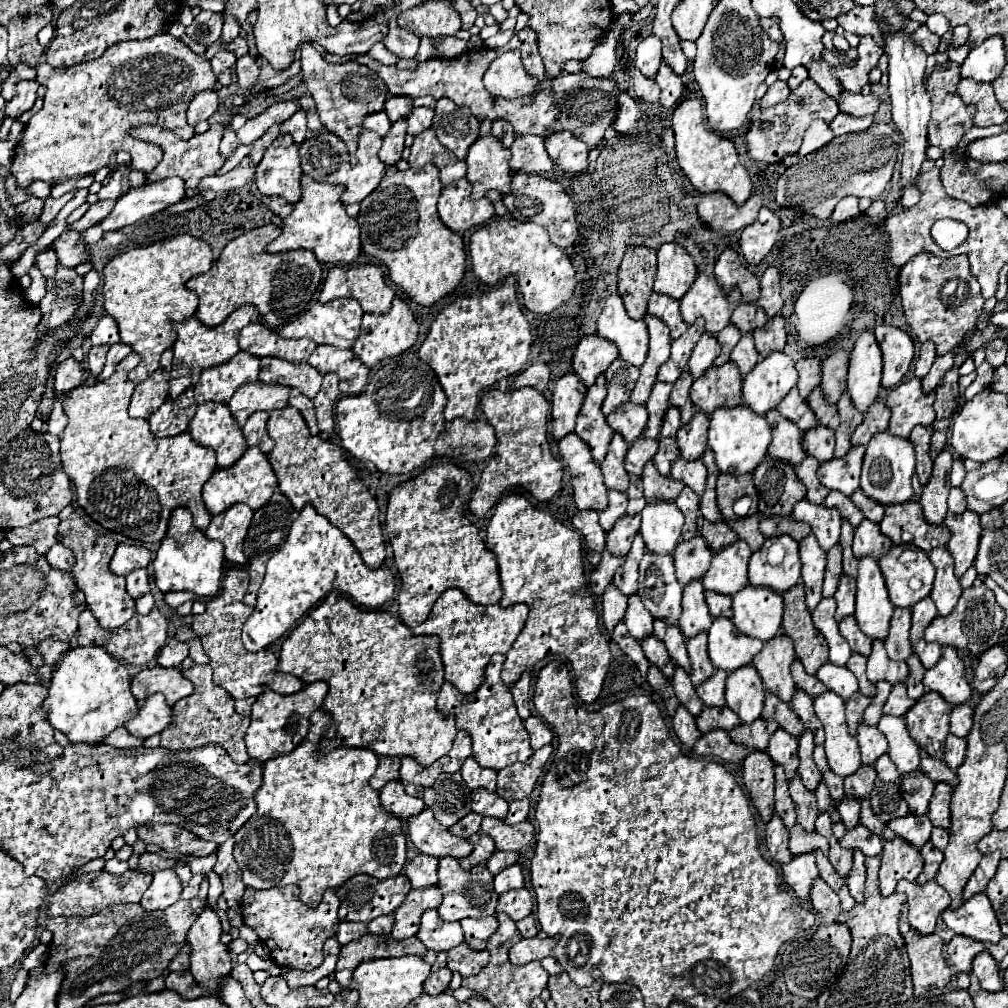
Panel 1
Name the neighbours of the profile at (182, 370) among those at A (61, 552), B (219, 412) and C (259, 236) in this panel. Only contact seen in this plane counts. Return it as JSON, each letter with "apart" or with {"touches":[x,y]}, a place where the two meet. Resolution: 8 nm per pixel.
{"A":"apart","B":"apart","C":{"touches":[227,317]}}

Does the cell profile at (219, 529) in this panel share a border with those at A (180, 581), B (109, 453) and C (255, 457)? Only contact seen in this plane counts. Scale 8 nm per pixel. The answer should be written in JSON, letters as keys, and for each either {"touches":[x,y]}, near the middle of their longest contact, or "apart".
{"A":{"touches":[218,543]},"B":{"touches":[209,523]},"C":{"touches":[234,504]}}

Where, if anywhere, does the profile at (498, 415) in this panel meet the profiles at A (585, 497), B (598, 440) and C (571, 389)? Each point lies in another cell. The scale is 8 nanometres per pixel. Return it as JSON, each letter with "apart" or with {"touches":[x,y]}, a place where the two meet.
{"A":{"touches":[562,461]},"B":"apart","C":{"touches":[550,418]}}

